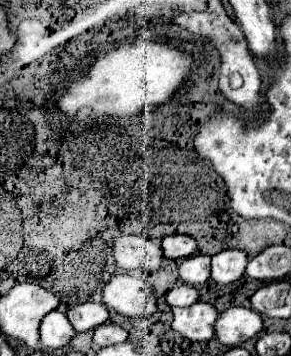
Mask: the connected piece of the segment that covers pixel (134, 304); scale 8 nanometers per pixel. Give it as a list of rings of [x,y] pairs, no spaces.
[[[115,275],[103,289],[103,303],[125,317],[143,317],[159,311],[159,297],[153,287],[137,275]]]

